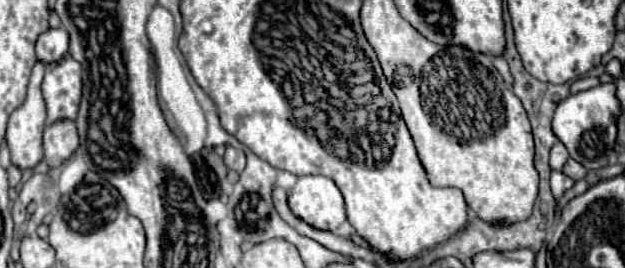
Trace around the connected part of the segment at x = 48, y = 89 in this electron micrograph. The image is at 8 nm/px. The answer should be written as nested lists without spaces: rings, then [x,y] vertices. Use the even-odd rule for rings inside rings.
[[[71,55],[55,63],[45,63],[45,79],[41,93],[47,107],[45,125],[59,119],[77,119],[77,109],[82,97],[83,67]]]

